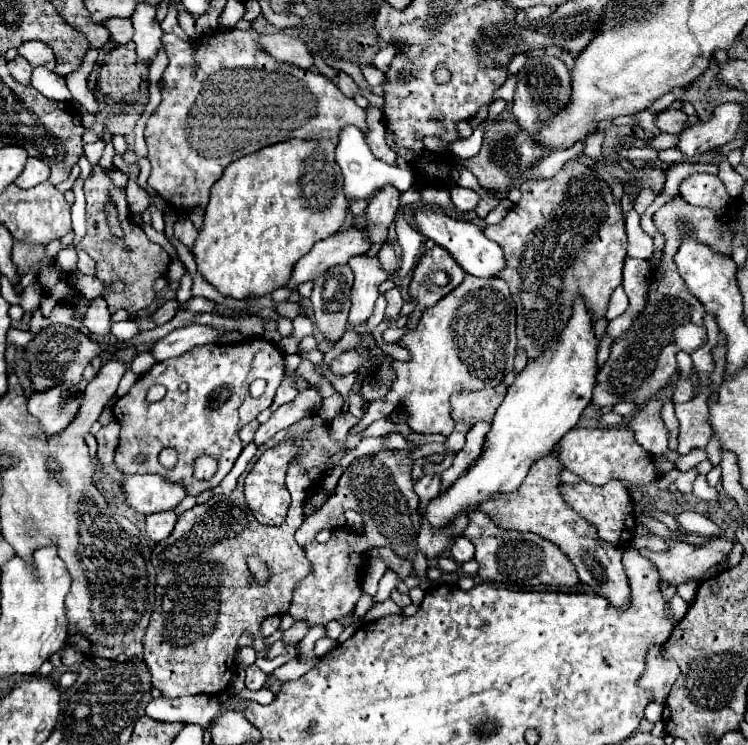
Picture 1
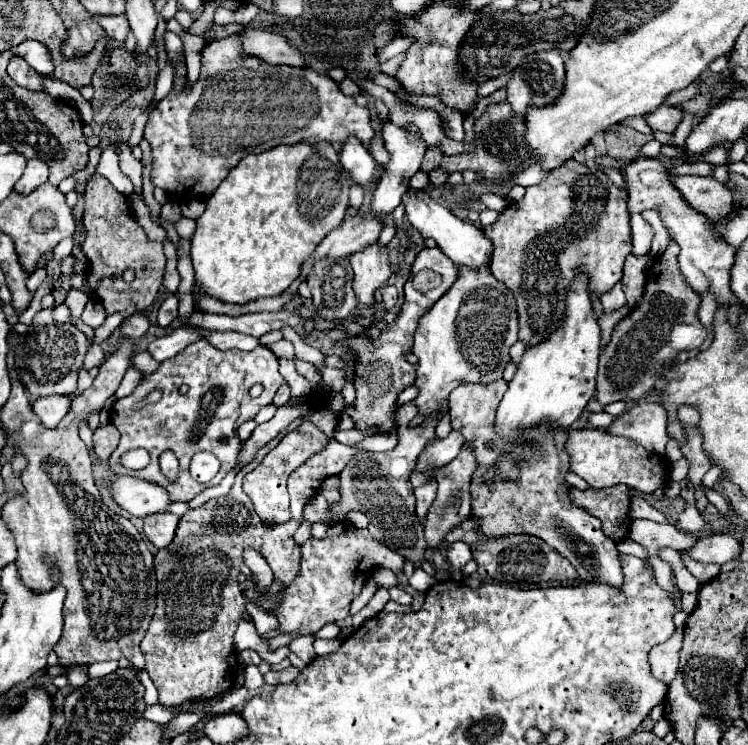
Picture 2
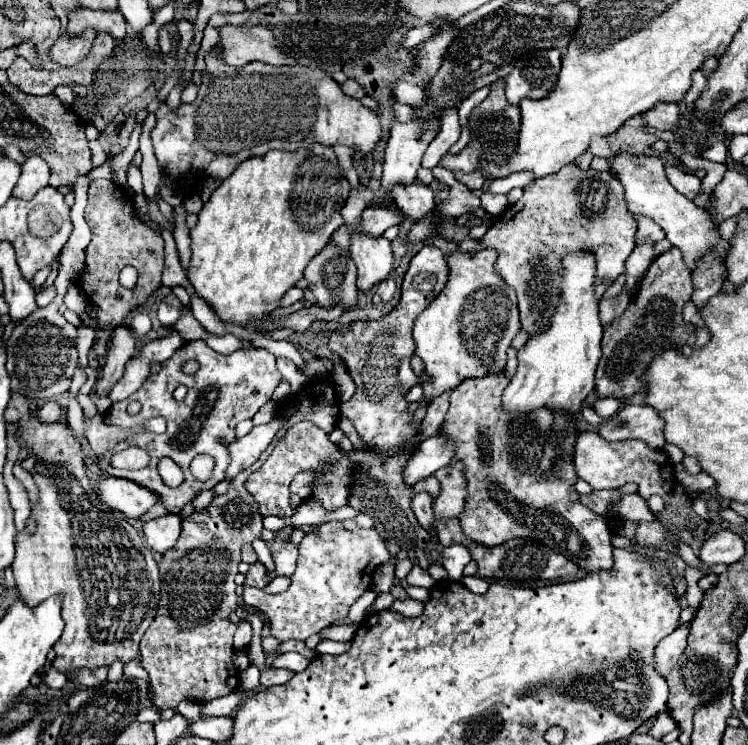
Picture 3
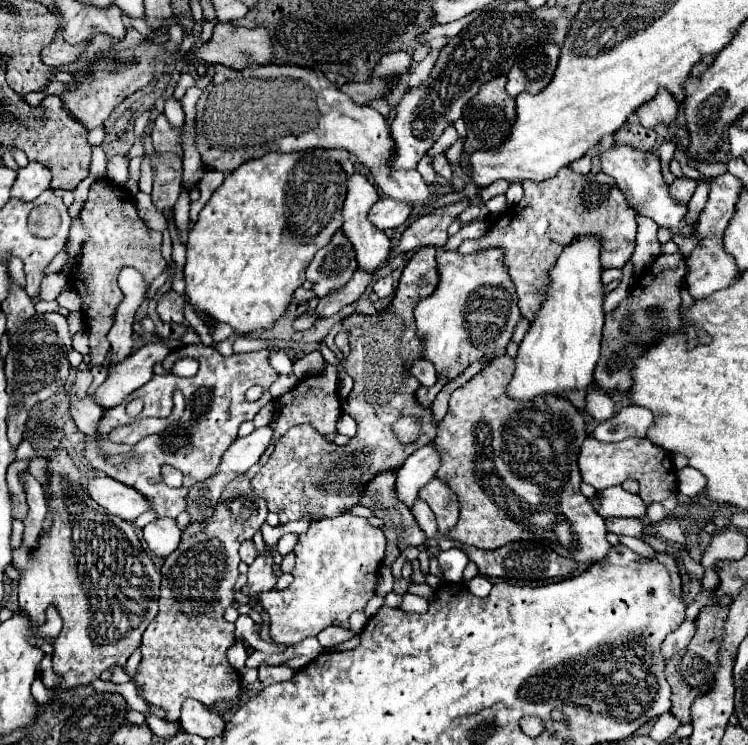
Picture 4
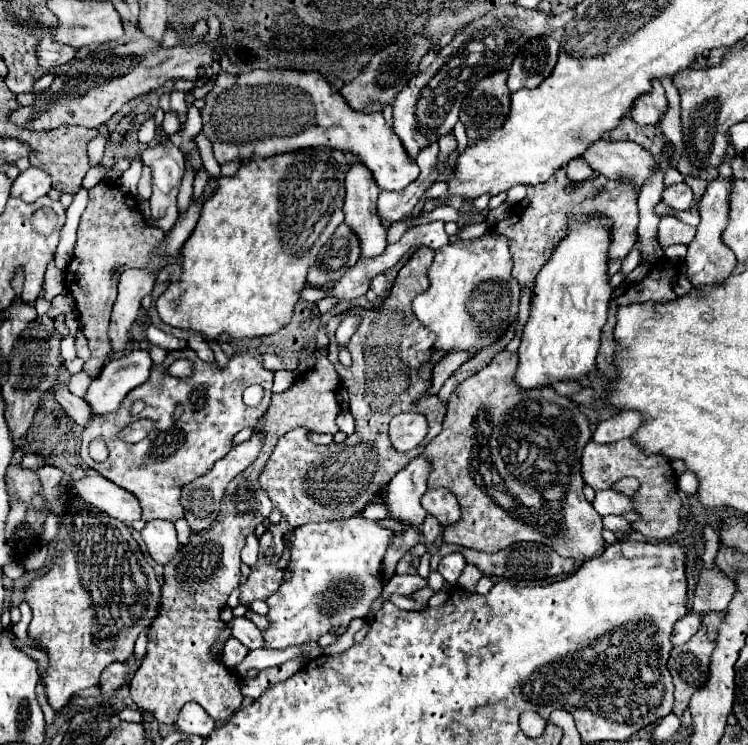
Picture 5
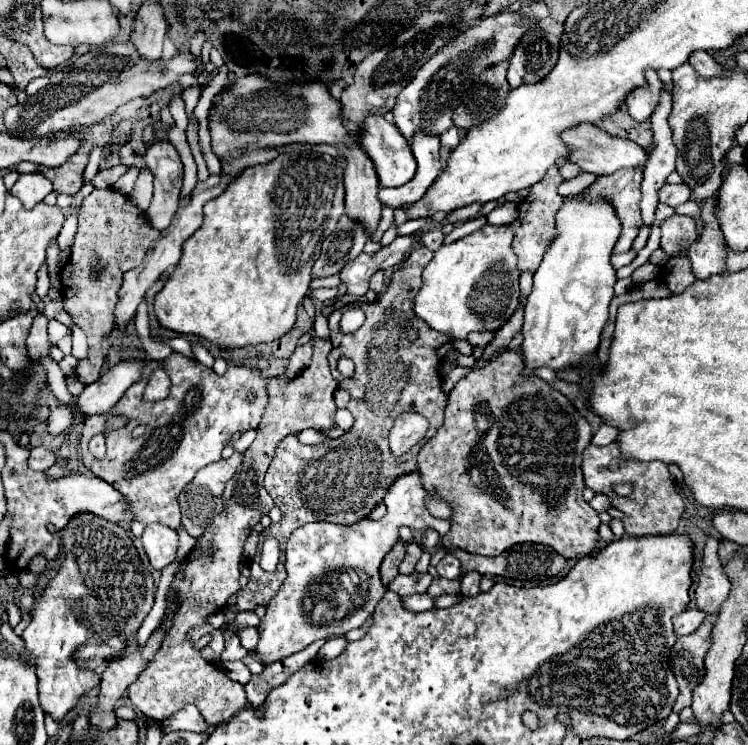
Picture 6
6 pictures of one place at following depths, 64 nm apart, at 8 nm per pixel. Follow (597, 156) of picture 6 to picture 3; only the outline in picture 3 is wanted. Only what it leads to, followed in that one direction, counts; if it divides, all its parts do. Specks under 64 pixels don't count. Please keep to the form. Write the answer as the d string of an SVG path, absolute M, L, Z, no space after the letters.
M618 154L618 156L614 156L610 166L618 174L618 180L622 182L622 186L626 190L628 210L634 216L642 214L642 216L652 218L666 232L666 238L682 250L682 260L690 268L690 272L696 272L696 264L708 254L714 254L720 262L724 262L728 258L728 252L730 252L728 240L724 240L718 234L708 212L704 212L700 206L696 206L694 202L684 198L680 192L676 192L676 188L672 188L672 184L666 178L664 162L658 156L654 156L654 154L640 154L640 156Z

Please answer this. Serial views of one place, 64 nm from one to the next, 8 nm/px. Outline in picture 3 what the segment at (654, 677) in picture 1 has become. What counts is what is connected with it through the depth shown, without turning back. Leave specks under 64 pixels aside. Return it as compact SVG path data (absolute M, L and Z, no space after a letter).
M682 624L682 626L678 626L670 636L666 636L656 646L656 652L654 652L654 668L664 678L676 666L680 654L684 652L684 648L686 648L686 636L688 636L688 624Z

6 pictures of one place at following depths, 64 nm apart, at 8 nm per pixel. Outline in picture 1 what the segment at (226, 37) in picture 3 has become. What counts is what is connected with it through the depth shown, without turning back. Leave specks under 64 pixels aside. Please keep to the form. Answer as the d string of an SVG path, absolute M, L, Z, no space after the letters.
M280 32L280 34L272 34L272 36L262 34L258 42L274 60L288 62L292 66L300 66L306 70L314 66L314 56L300 38L292 38L292 36Z

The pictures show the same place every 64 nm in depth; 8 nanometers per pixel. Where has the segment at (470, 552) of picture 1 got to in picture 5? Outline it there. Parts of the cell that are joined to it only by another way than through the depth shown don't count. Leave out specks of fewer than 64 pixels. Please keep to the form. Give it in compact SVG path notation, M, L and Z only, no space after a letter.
M454 552L454 554L448 554L448 556L444 556L440 560L438 572L444 576L444 580L448 584L456 584L458 578L460 578L460 574L462 574L462 570L464 570L464 566L466 566L464 556L460 556L458 552Z

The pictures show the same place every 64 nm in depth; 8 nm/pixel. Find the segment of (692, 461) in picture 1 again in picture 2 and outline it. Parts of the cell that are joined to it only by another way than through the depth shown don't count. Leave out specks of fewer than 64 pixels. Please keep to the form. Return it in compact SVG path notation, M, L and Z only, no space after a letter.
M682 457L678 461L672 463L671 478L676 482L680 482L687 477L689 471L689 462L687 458Z

